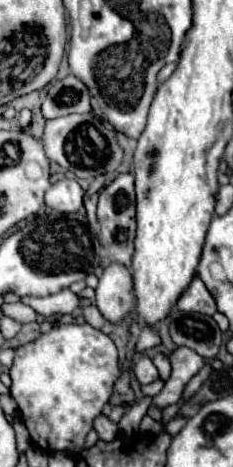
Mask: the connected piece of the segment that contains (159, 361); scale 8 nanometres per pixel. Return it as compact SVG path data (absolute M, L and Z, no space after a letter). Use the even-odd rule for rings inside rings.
M157 352L157 354L153 356L153 362L155 362L155 366L157 366L159 374L161 374L161 380L167 380L169 374L171 374L171 362L169 362L169 358L167 358L165 354Z

